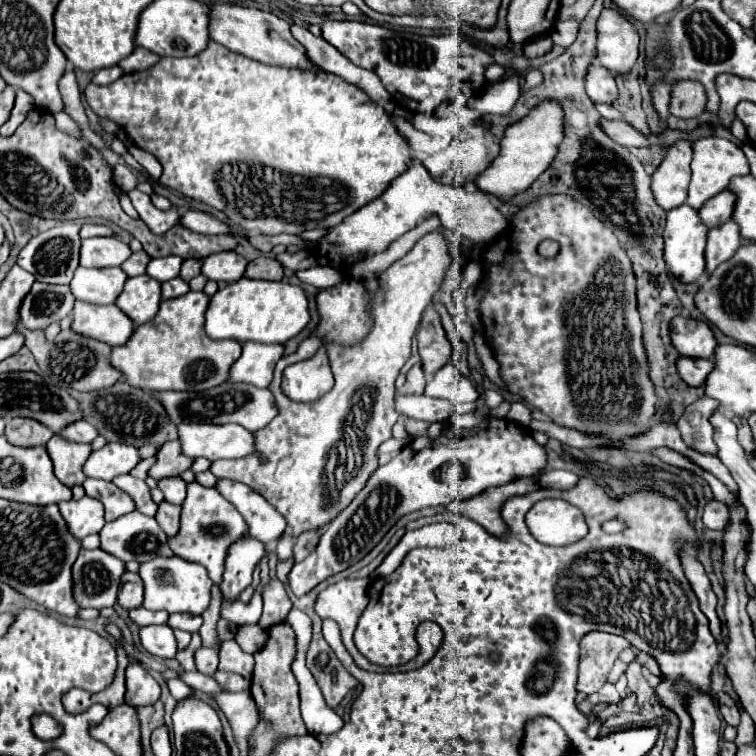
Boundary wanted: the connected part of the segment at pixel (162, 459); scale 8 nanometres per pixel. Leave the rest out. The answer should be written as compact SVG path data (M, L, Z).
M170 441L160 447L160 453L156 455L156 463L148 475L156 481L164 477L176 477L182 475L186 469L190 469L192 463L194 461L190 457L184 457L180 441Z

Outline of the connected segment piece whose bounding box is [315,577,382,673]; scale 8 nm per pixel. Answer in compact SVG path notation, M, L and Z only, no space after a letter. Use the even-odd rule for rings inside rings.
M369 577L358 579L342 579L338 583L328 585L322 593L319 593L315 611L320 619L332 619L338 623L342 634L343 643L351 654L356 665L360 665L366 671L382 673L382 667L372 665L354 645L353 635L356 628L358 615L368 605L368 585L371 585Z

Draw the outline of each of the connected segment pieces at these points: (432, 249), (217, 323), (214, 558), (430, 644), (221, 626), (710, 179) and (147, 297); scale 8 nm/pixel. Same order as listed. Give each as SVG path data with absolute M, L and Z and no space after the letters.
M428 233L412 247L412 251L408 251L402 259L398 259L380 275L378 287L372 291L370 301L372 327L366 339L358 345L336 345L336 343L326 345L330 369L334 375L334 387L320 399L312 403L298 403L288 399L280 389L284 369L288 365L298 363L298 359L314 357L314 353L318 351L318 337L310 335L300 343L294 355L282 357L274 369L274 379L270 385L276 403L280 405L280 413L268 427L256 431L256 447L258 453L264 457L264 461L258 455L240 461L214 461L210 471L218 479L240 481L248 485L252 491L260 493L286 519L292 537L298 537L304 531L324 529L330 521L334 521L338 513L344 507L348 507L352 499L358 495L358 491L366 485L368 477L378 467L378 447L392 437L392 425L398 421L398 413L394 409L394 381L402 365L410 357L410 341L420 325L420 317L424 309L430 305L432 295L438 291L440 281L444 279L450 263L452 257L448 241L440 233Z
M242 277L218 289L206 313L206 333L210 339L236 339L240 343L286 343L310 321L306 291L286 281L256 281Z
M196 481L188 483L188 495L182 503L180 533L174 539L170 539L170 547L178 557L206 567L208 577L218 585L224 573L224 559L228 555L228 549L246 535L248 525L230 501L226 501L216 489L202 487Z
M426 621L420 624L416 631L416 640L419 644L418 656L416 659L412 659L410 663L406 663L406 667L416 669L422 663L426 663L428 657L432 657L432 653L440 647L438 645L440 639L442 639L442 629L436 623Z
M221 618L217 623L217 632L220 639L220 645L225 640L229 638L234 638L237 631L238 625L234 625L234 623L230 623L230 621L225 621Z
M702 137L696 139L692 143L692 151L694 151L694 159L692 159L692 181L690 181L690 189L688 189L688 199L686 203L694 209L700 209L710 197L722 193L728 185L730 179L736 175L748 175L750 167L748 161L742 153L742 149L728 141L728 139L720 139L720 137Z
M138 275L126 281L122 295L118 297L116 305L136 323L144 325L148 323L160 307L162 293L160 293L160 281L152 279L150 275Z

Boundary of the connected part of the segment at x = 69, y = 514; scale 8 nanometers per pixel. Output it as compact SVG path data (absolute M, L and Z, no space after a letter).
M82 497L80 501L72 499L66 503L58 503L58 507L72 535L78 539L84 539L86 535L92 535L92 533L100 533L100 529L106 523L102 503L92 497Z

